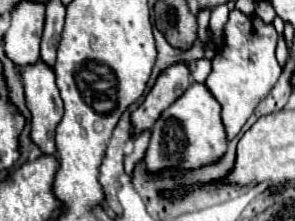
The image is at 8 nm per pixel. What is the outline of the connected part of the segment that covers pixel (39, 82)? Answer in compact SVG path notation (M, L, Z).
M38 61L34 69L22 73L22 85L30 109L30 139L42 153L54 155L54 131L64 113L58 87L54 85L54 71Z

